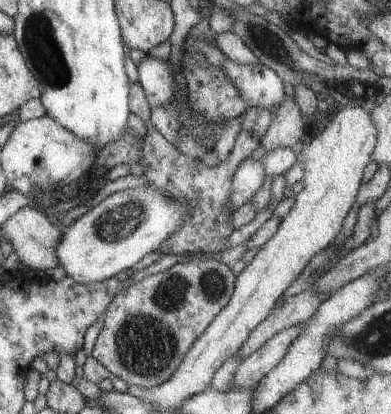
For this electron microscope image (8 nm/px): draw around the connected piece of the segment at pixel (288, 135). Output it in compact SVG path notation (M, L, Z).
M286 95L286 100L276 108L276 116L263 136L260 145L266 155L277 148L292 147L299 140L305 140L302 111L294 98Z

